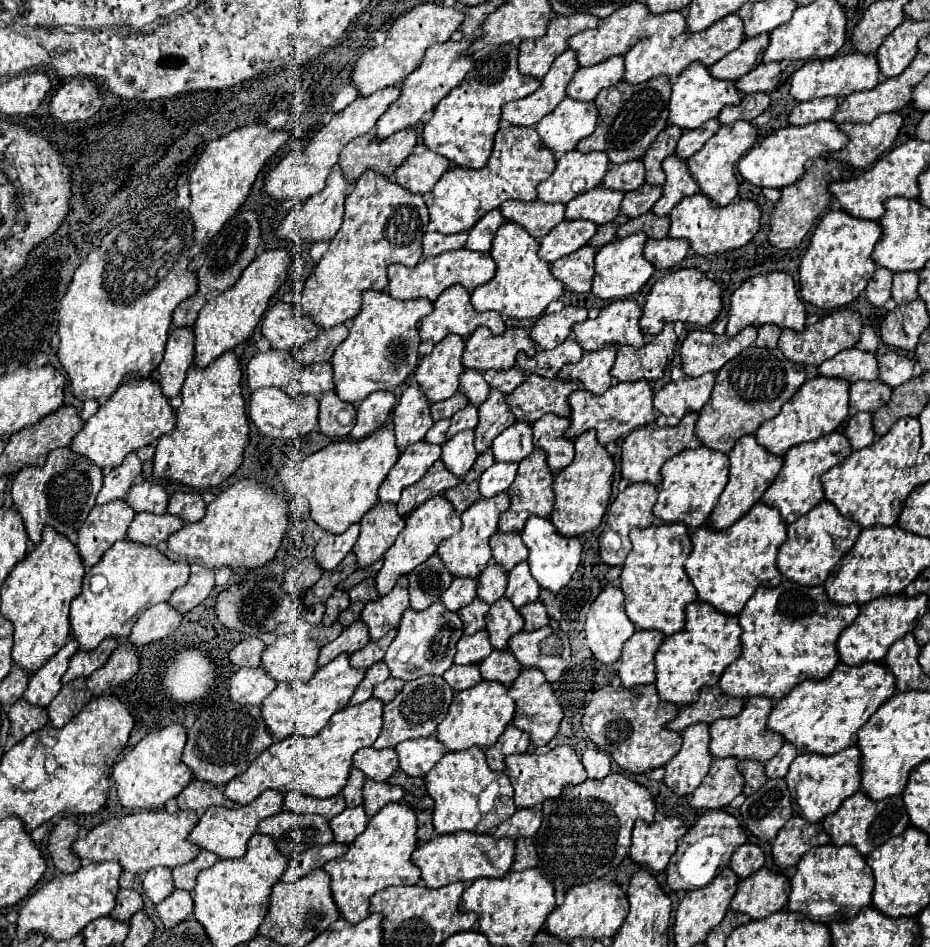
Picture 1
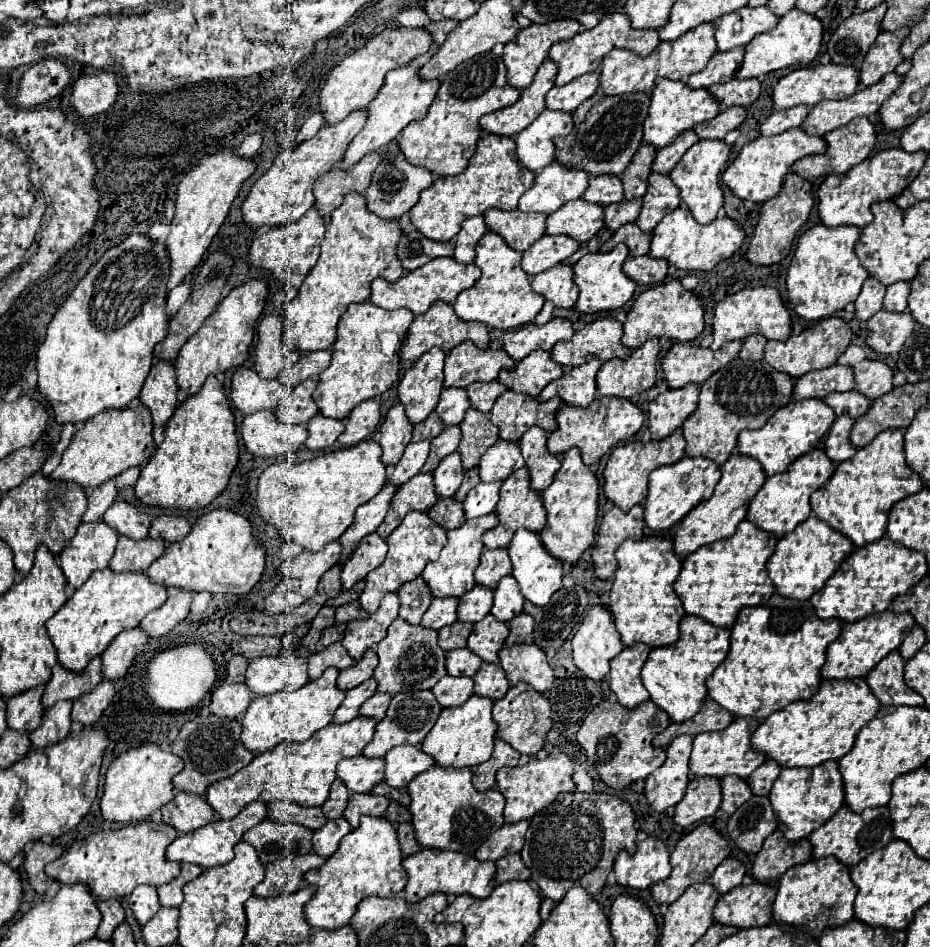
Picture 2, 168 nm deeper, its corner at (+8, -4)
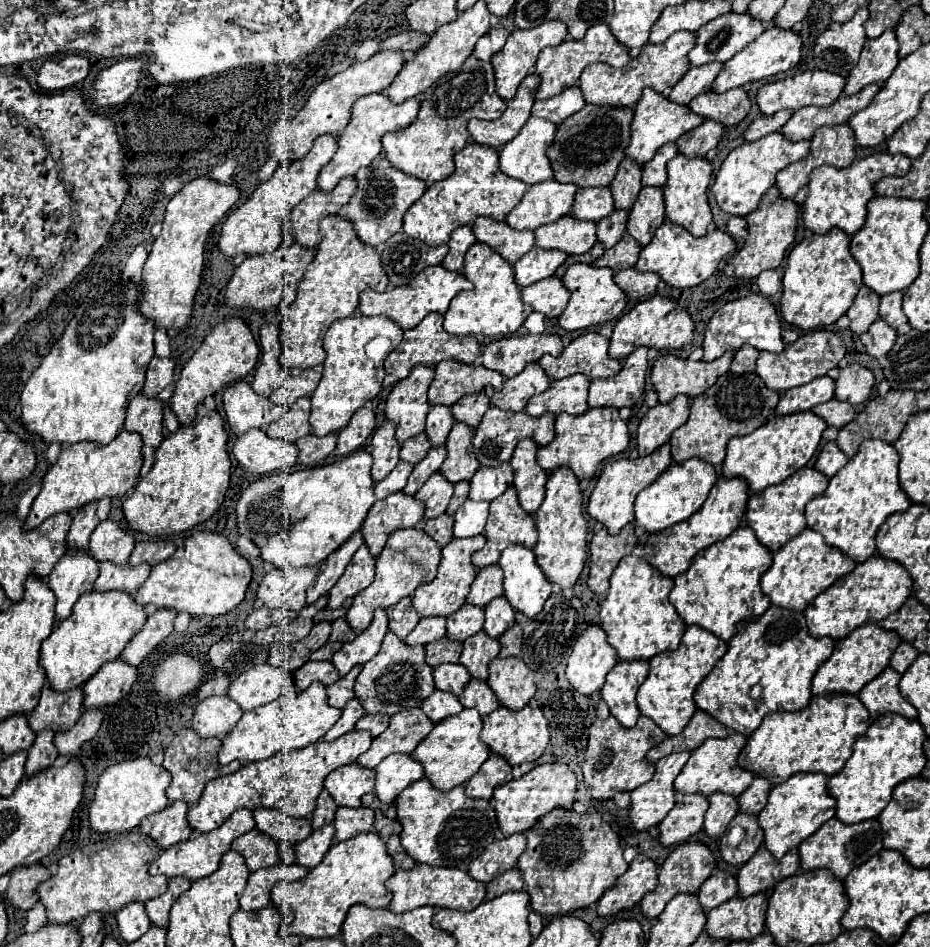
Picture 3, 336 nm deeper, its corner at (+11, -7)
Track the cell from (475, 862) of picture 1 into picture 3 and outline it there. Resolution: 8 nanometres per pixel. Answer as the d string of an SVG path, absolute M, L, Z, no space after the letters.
M415 864L411 870L397 870L385 882L385 886L389 892L393 892L393 900L389 908L397 914L419 908L423 904L431 904L439 908L455 908L455 910L473 910L485 898L485 884L471 878L469 872L459 868L439 868L429 864Z

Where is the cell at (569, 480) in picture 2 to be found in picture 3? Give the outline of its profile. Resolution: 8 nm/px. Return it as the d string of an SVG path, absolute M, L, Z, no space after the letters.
M559 468L549 474L545 500L533 518L539 530L539 540L533 548L537 564L553 584L571 588L581 576L587 558L587 520L583 516L583 492L579 480L569 468Z

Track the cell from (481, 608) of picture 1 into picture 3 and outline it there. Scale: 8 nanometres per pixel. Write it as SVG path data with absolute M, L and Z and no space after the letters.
M443 636L443 638L435 640L435 642L429 642L425 646L425 650L427 650L427 664L435 668L435 666L445 664L445 662L459 662L463 642L451 640L449 636Z

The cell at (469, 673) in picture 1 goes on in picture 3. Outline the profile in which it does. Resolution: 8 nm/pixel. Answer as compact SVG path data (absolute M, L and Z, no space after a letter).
M435 690L429 698L425 698L421 708L431 718L431 722L445 720L463 710L459 698L453 692L443 692L443 690Z

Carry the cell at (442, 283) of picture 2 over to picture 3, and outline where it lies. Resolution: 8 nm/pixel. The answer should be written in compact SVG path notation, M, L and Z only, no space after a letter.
M441 264L439 266L429 266L425 270L421 270L411 284L407 286L399 286L393 290L385 290L385 292L375 292L371 288L361 292L361 302L359 302L359 310L365 316L377 316L377 314L385 314L391 320L395 320L403 330L415 328L427 314L431 312L439 312L445 314L445 310L449 308L451 298L461 292L461 290L471 290L473 284L461 274L461 272L451 272L445 270Z

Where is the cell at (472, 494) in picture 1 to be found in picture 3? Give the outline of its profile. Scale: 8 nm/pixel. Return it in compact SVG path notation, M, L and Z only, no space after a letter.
M441 514L437 518L431 518L425 522L423 530L437 542L443 546L447 546L447 542L453 538L453 516L449 514Z

